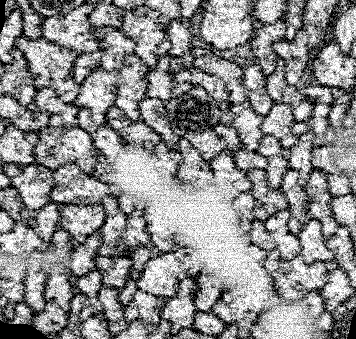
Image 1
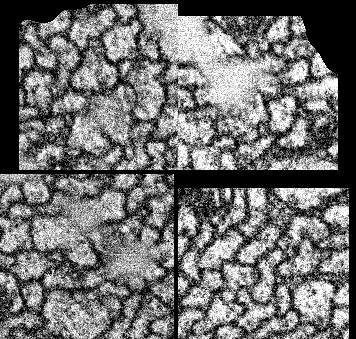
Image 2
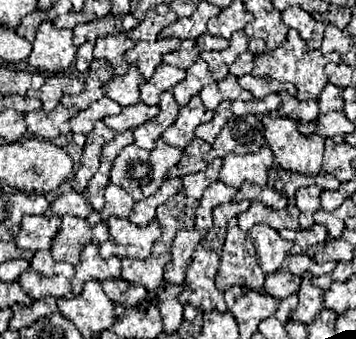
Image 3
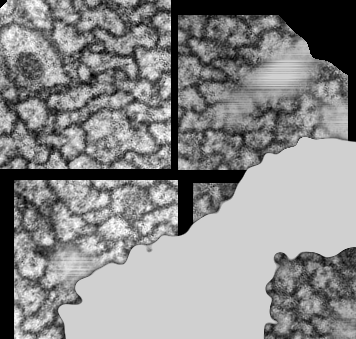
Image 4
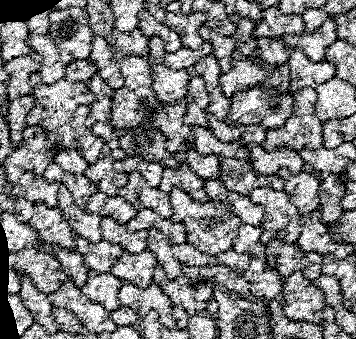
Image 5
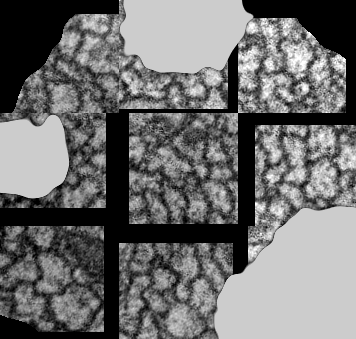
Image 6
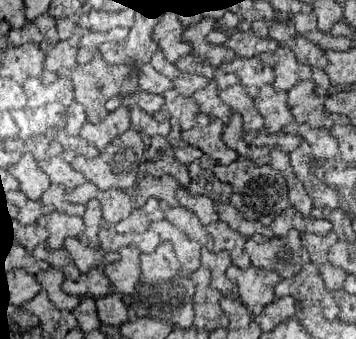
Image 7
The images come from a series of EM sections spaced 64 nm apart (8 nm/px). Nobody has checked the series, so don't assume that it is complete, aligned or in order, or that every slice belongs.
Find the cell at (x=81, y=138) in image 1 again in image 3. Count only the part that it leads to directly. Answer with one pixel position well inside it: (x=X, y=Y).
(x=200, y=291)

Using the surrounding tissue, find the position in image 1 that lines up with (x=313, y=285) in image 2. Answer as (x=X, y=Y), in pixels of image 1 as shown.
(x=321, y=62)

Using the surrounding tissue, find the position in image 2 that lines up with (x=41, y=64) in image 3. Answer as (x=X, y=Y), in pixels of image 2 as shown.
(x=321, y=284)

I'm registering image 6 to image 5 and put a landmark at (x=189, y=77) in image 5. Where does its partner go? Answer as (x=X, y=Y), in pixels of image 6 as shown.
(x=95, y=149)

